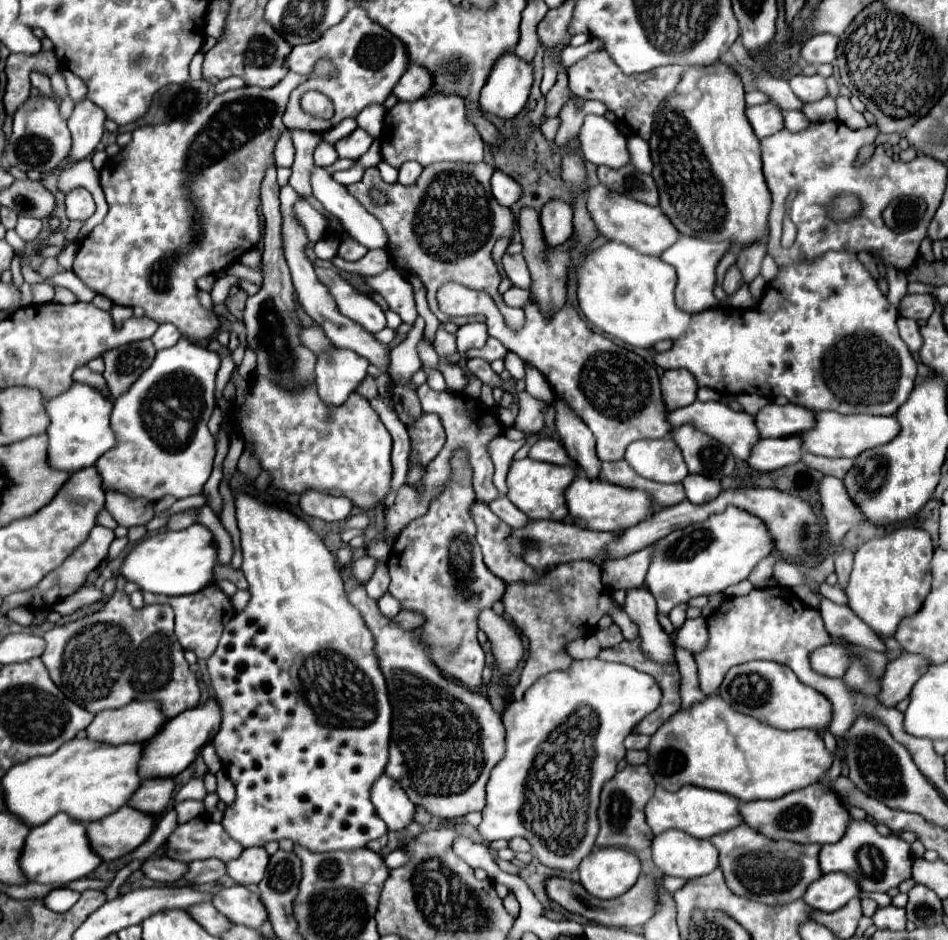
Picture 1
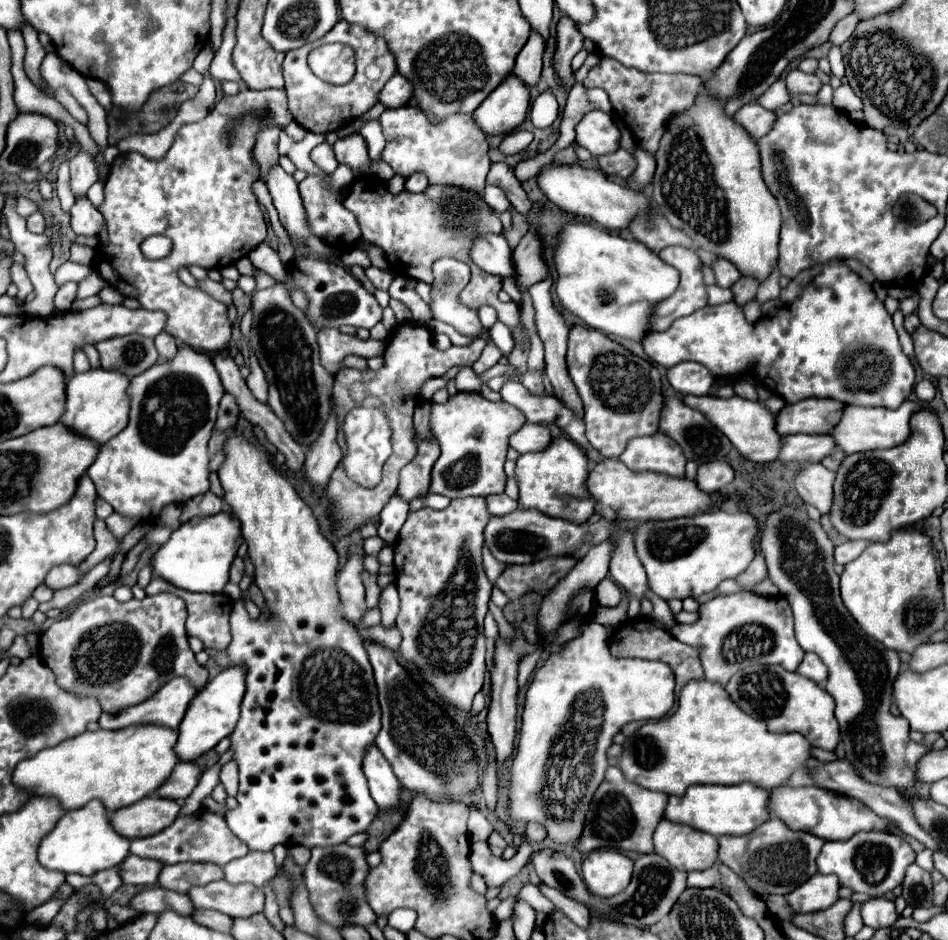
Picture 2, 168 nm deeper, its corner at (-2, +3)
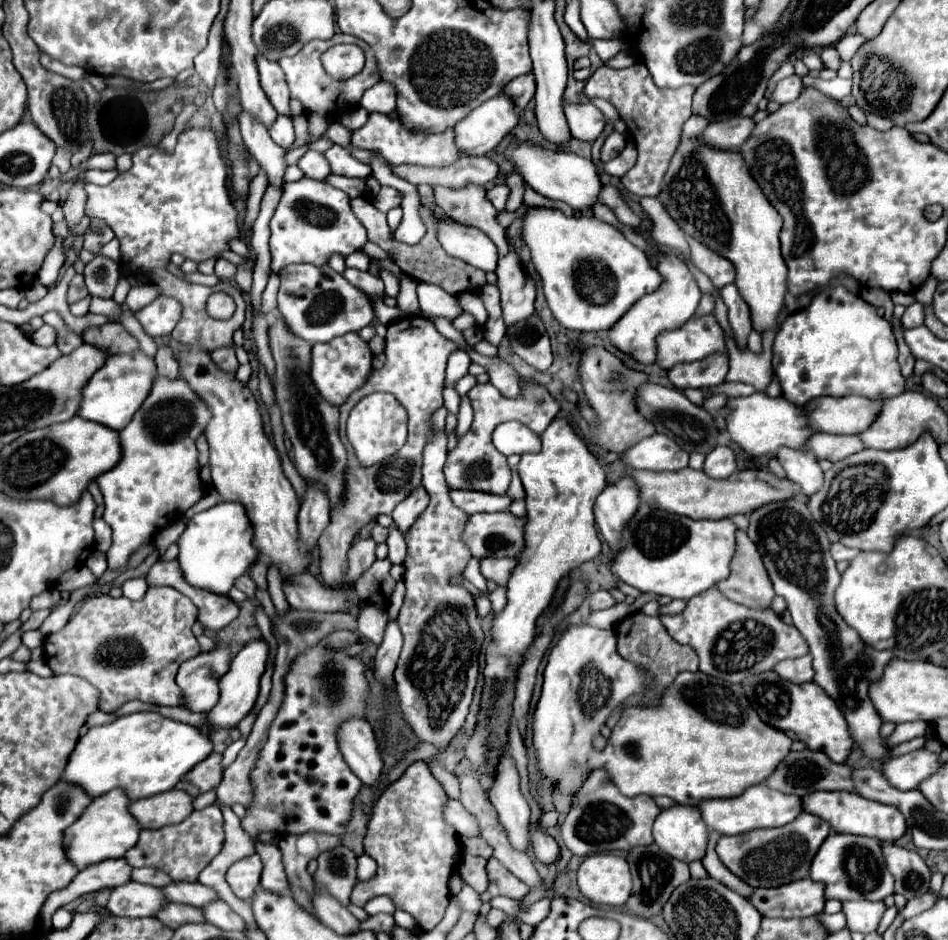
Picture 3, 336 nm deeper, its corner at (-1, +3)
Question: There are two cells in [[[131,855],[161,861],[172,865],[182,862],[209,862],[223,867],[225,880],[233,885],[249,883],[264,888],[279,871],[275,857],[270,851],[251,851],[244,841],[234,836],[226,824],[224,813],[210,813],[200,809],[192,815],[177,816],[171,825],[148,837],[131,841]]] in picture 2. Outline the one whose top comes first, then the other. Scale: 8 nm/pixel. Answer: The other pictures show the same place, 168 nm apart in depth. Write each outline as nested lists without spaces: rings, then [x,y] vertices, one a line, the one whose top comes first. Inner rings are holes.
[[[201,808],[192,815],[177,816],[171,825],[156,835],[131,841],[129,854],[161,861],[164,866],[182,862],[209,862],[223,867],[234,859],[244,857],[248,850],[248,845],[230,831],[224,813],[210,813]]]
[[[251,851],[223,866],[225,880],[233,885],[249,883],[264,888],[279,871],[270,851]]]

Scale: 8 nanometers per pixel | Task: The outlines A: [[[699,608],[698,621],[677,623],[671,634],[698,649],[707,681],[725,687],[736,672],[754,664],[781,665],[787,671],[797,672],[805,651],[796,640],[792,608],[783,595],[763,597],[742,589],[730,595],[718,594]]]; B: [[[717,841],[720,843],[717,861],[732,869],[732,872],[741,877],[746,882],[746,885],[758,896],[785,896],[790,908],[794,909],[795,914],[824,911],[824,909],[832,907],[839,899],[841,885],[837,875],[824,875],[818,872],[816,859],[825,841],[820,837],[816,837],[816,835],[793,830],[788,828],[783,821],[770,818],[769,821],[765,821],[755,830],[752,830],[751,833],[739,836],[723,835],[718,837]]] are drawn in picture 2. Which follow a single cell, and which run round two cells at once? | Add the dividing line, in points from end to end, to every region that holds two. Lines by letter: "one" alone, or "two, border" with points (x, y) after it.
A: one
B: two, border (818, 872), (814, 873), (785, 896)

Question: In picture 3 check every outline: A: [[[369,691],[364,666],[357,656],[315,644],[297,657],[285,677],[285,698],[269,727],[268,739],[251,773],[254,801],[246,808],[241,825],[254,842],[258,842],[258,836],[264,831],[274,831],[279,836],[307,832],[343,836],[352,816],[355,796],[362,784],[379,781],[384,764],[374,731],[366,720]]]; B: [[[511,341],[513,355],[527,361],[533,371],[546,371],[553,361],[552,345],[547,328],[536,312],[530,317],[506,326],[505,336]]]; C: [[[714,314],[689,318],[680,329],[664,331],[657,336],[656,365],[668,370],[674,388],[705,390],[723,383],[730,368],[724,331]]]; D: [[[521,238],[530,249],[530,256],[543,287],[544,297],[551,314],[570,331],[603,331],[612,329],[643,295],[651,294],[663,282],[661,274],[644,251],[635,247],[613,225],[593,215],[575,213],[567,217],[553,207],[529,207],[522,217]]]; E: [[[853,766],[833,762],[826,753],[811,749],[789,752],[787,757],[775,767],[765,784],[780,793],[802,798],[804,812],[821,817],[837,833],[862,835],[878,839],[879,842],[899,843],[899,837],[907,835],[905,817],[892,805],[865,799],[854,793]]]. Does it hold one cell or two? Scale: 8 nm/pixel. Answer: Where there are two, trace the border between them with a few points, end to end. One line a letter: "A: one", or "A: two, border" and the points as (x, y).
A: two, border (365, 719), (351, 716), (345, 719), (335, 731), (340, 755), (362, 783)
B: one
C: two, border (726, 352), (711, 352), (700, 359), (678, 362), (668, 370)
D: one
E: two, border (853, 792), (843, 789), (814, 791), (808, 792), (802, 798)

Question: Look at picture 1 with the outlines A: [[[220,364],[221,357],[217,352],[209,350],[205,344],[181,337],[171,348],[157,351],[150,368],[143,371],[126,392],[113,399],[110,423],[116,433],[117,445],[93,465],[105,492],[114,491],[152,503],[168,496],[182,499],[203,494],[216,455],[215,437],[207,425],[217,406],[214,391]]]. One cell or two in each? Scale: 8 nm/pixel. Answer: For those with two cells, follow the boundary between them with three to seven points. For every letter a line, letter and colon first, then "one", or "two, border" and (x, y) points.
A: one

